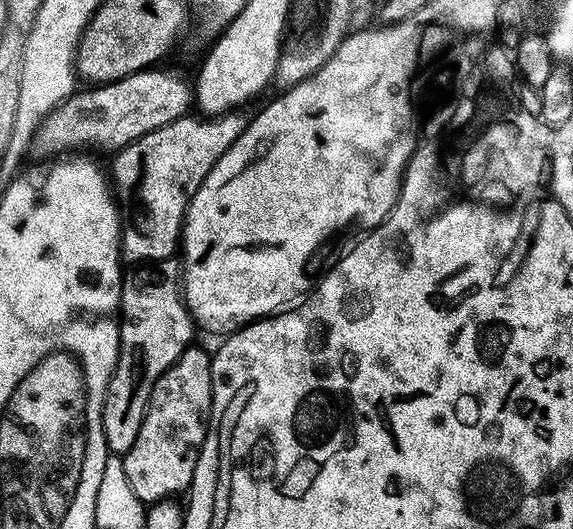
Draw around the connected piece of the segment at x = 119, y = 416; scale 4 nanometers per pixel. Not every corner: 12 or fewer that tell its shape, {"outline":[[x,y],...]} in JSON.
{"outline":[[175,259],[120,285],[102,406],[109,453],[134,446],[154,382],[193,343]]}

